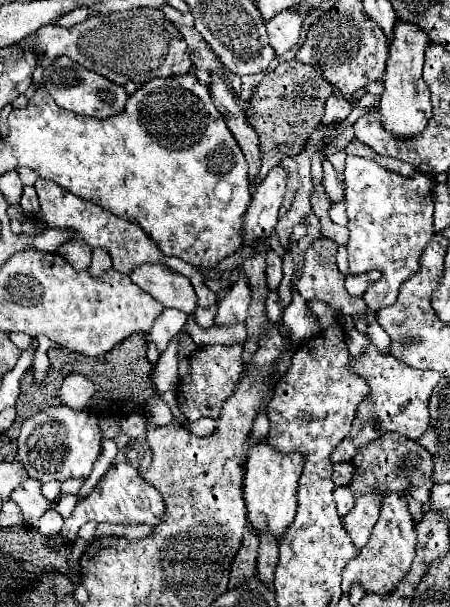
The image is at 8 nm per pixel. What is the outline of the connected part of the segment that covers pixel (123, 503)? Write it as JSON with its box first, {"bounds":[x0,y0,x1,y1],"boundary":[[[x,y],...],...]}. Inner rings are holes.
{"bounds":[61,463,163,541],"boundary":[[[115,463],[111,465],[111,469],[99,479],[99,483],[95,485],[93,493],[77,503],[75,511],[71,513],[71,517],[65,519],[63,523],[63,529],[61,529],[61,535],[69,541],[75,541],[77,539],[77,531],[81,525],[85,525],[87,521],[95,521],[95,523],[101,523],[101,521],[107,521],[107,523],[131,523],[131,525],[137,525],[137,523],[147,523],[147,525],[157,525],[163,517],[163,499],[159,495],[159,491],[151,485],[147,485],[137,469],[133,469],[129,463]]]}

